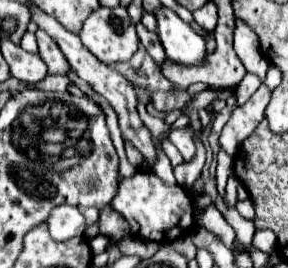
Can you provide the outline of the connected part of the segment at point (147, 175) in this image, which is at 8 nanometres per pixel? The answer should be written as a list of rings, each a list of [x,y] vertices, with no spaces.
[[[139,169],[133,177],[125,177],[119,183],[119,191],[111,205],[125,217],[131,227],[131,235],[155,243],[171,243],[195,223],[191,195],[181,185],[167,185],[153,171],[145,169]]]

